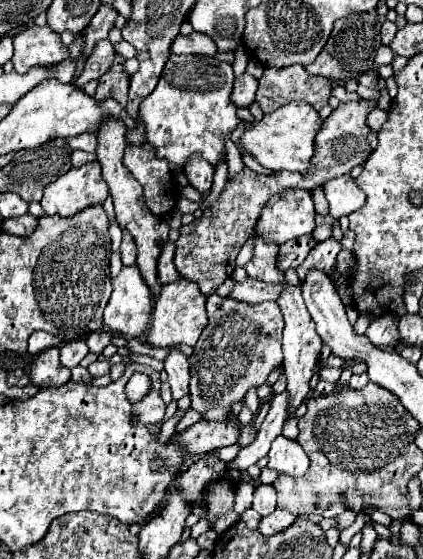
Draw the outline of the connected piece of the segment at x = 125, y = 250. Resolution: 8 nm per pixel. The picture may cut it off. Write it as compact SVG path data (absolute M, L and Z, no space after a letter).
M124 230L124 240L120 246L120 254L122 254L122 262L124 266L134 266L136 264L136 246L134 246L134 238L130 234L126 234Z

